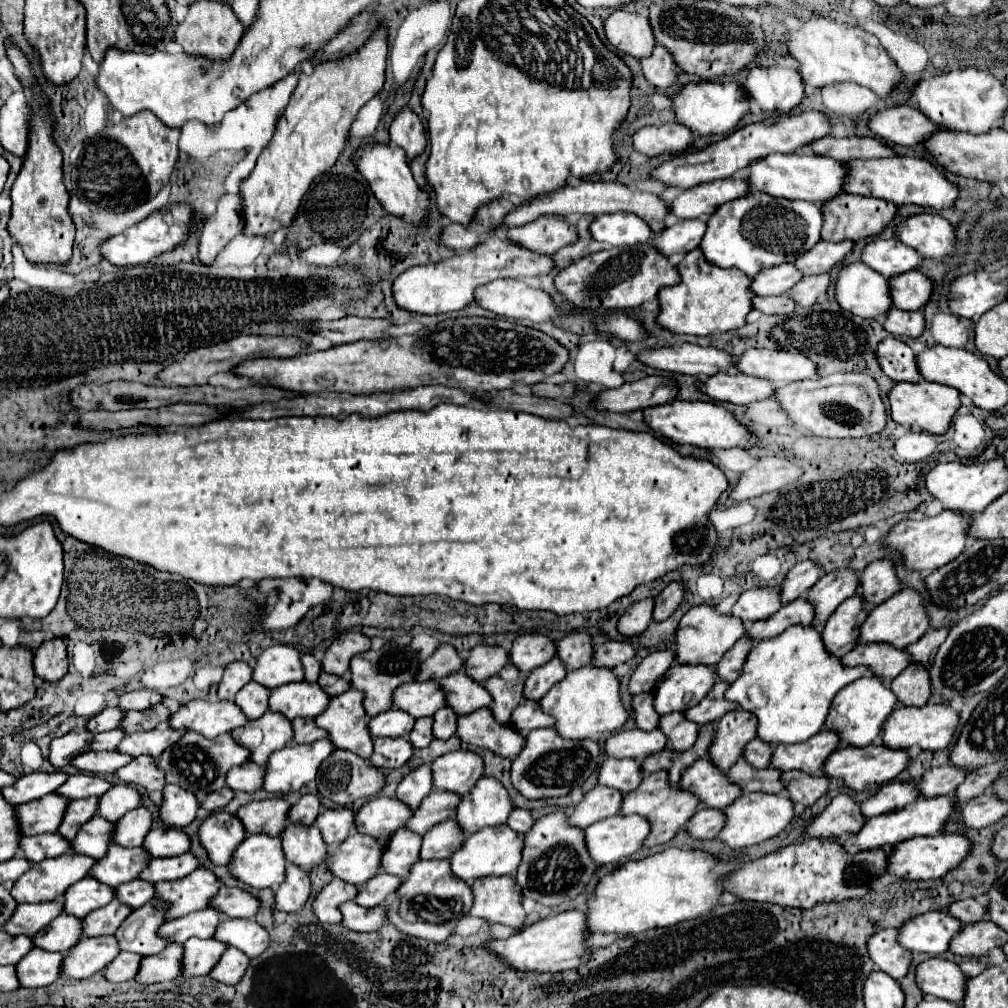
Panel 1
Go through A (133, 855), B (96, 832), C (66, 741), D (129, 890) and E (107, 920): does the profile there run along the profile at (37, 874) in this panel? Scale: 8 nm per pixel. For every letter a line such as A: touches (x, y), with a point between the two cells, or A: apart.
A: touches (90, 867)
B: touches (83, 854)
C: apart
D: apart
E: apart

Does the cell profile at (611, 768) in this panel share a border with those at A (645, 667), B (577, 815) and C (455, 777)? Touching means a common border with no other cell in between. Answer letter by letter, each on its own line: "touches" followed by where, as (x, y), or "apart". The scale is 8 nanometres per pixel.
A: apart
B: touches (611, 787)
C: apart

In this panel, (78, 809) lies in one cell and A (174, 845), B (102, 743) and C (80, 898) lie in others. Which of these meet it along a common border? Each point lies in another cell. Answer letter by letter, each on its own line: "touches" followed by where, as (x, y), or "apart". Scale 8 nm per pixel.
A: apart
B: apart
C: apart

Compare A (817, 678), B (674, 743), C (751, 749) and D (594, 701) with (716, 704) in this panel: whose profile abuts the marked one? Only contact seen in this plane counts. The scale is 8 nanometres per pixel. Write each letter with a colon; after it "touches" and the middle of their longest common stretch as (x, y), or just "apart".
A: touches (727, 699)
B: touches (691, 720)
C: apart
D: apart

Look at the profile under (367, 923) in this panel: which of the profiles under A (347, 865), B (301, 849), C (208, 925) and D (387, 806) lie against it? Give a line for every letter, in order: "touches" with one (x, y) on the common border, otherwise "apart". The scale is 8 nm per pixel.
A: apart
B: apart
C: apart
D: apart

